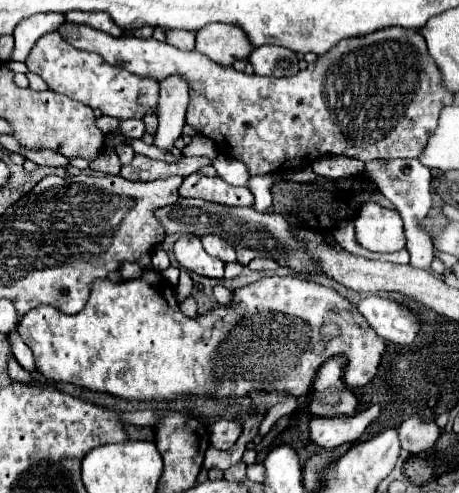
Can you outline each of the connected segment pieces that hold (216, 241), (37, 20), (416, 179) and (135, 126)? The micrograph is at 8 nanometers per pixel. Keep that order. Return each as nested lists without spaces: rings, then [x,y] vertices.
[[[203,235],[201,237],[201,243],[203,243],[203,247],[205,247],[205,251],[209,255],[219,257],[225,263],[235,261],[235,249],[225,239],[221,239],[219,235]]]
[[[39,13],[37,17],[29,17],[29,21],[21,21],[15,29],[15,49],[11,59],[13,61],[25,61],[33,45],[47,33],[57,31],[65,23],[65,17],[59,13]]]
[[[393,159],[393,161],[375,161],[367,163],[365,169],[375,177],[377,187],[381,193],[395,205],[395,209],[401,213],[401,219],[405,223],[405,237],[407,237],[407,251],[411,253],[411,265],[419,269],[431,267],[435,247],[431,243],[431,237],[423,229],[423,221],[429,215],[431,209],[431,171],[421,165],[419,159]]]
[[[125,119],[121,121],[121,133],[127,137],[143,137],[145,133],[145,123],[143,119]]]

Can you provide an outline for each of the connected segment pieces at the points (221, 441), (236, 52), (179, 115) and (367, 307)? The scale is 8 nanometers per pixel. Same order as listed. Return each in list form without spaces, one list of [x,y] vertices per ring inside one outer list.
[[[221,419],[221,421],[213,423],[209,431],[211,431],[211,445],[215,449],[225,451],[225,449],[231,449],[235,445],[235,441],[239,439],[241,425],[237,421],[225,421],[225,419]]]
[[[209,23],[197,31],[195,49],[219,65],[233,65],[237,59],[247,59],[253,45],[241,27]]]
[[[167,77],[165,81],[161,81],[159,103],[157,103],[159,127],[157,127],[155,143],[153,143],[161,151],[171,151],[175,147],[175,141],[183,133],[185,109],[189,103],[187,89],[189,87],[181,77]]]
[[[365,295],[355,307],[367,319],[371,329],[387,341],[399,345],[411,345],[419,331],[417,315],[407,311],[397,301]]]

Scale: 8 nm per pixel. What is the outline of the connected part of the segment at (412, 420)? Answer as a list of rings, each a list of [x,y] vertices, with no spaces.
[[[409,415],[399,425],[399,439],[401,447],[409,453],[421,453],[435,445],[439,439],[441,429],[433,421],[423,421],[419,415]]]

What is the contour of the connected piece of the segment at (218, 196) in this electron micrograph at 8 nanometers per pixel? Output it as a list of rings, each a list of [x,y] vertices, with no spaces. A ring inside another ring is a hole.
[[[191,173],[179,187],[181,197],[197,197],[211,203],[253,207],[253,193],[247,187],[233,187],[221,177],[205,177],[201,173]]]

